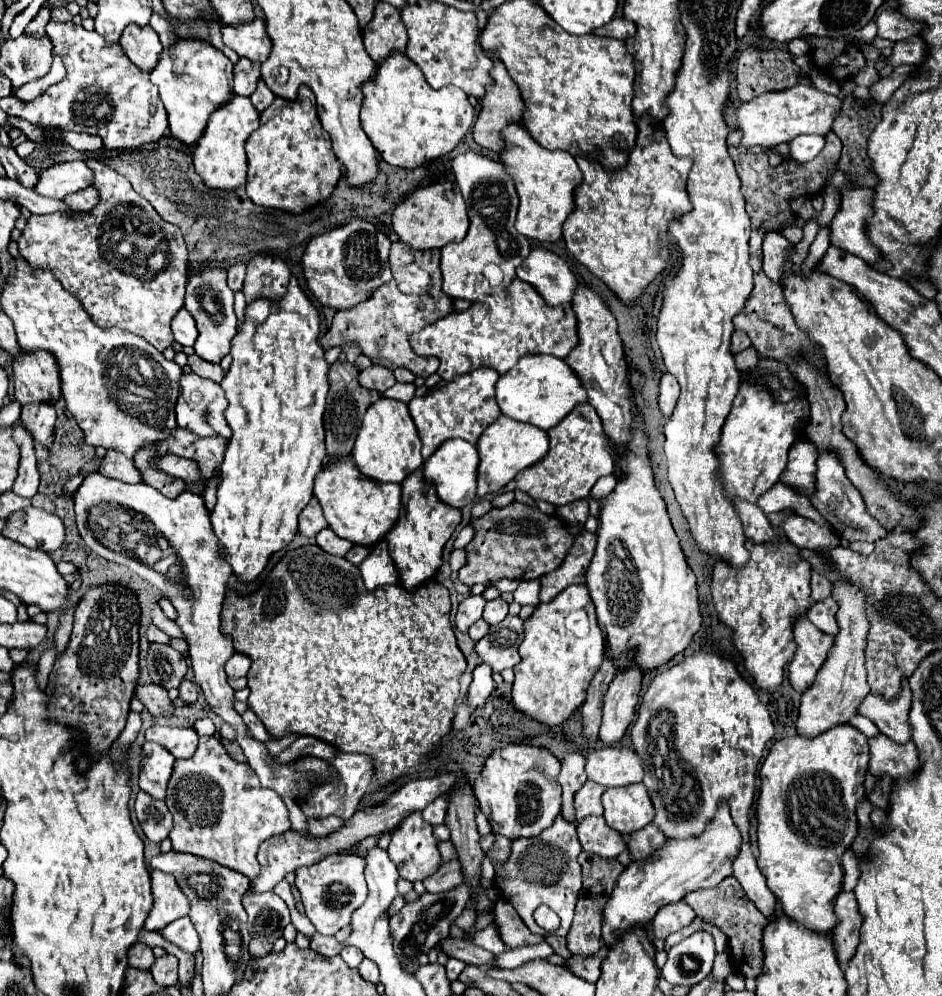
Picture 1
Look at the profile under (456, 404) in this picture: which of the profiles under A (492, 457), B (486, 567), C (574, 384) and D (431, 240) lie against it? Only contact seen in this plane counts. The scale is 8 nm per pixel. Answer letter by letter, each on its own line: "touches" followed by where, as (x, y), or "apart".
A: touches (487, 427)
B: apart
C: touches (494, 395)
D: apart

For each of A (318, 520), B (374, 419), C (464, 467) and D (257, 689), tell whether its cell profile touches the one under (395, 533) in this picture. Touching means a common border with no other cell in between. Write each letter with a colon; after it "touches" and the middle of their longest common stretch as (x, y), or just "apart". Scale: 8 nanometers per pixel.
A: apart
B: touches (411, 472)
C: touches (435, 493)
D: touches (416, 586)

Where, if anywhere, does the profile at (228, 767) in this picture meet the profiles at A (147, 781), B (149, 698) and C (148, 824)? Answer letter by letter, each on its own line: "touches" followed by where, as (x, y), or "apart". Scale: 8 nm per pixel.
A: touches (169, 779)
B: apart
C: touches (172, 817)

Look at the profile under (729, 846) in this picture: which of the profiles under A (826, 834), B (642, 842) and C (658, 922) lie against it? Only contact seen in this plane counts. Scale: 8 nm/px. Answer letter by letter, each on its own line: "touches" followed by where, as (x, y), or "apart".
A: apart
B: touches (651, 855)
C: touches (660, 909)

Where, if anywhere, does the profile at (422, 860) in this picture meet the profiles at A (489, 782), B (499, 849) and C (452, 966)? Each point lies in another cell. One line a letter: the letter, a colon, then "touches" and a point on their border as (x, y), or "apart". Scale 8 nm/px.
A: apart
B: apart
C: apart

